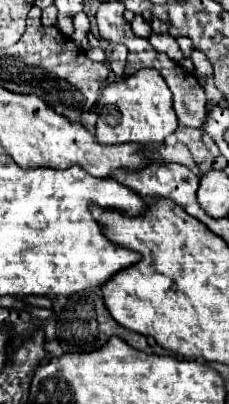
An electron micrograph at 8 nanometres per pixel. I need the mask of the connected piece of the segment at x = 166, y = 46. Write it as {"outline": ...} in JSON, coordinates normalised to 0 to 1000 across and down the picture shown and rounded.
{"outline":[[[659,79],[651,104],[659,104],[659,114],[686,129],[721,129],[764,153],[790,153],[808,144],[799,129],[790,129],[790,119],[782,119],[782,109],[773,109],[773,99],[755,89],[738,89],[738,84],[677,84],[677,79]]]}

